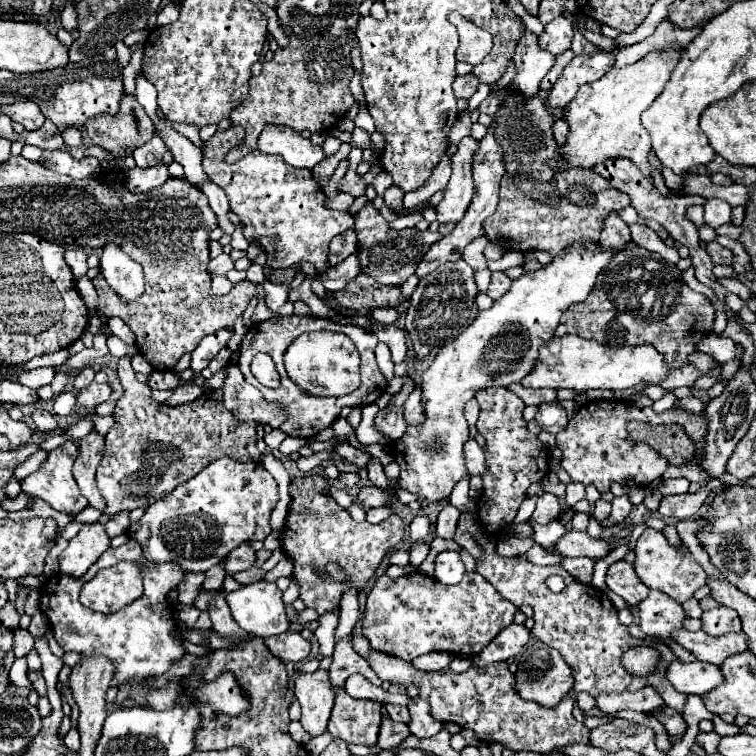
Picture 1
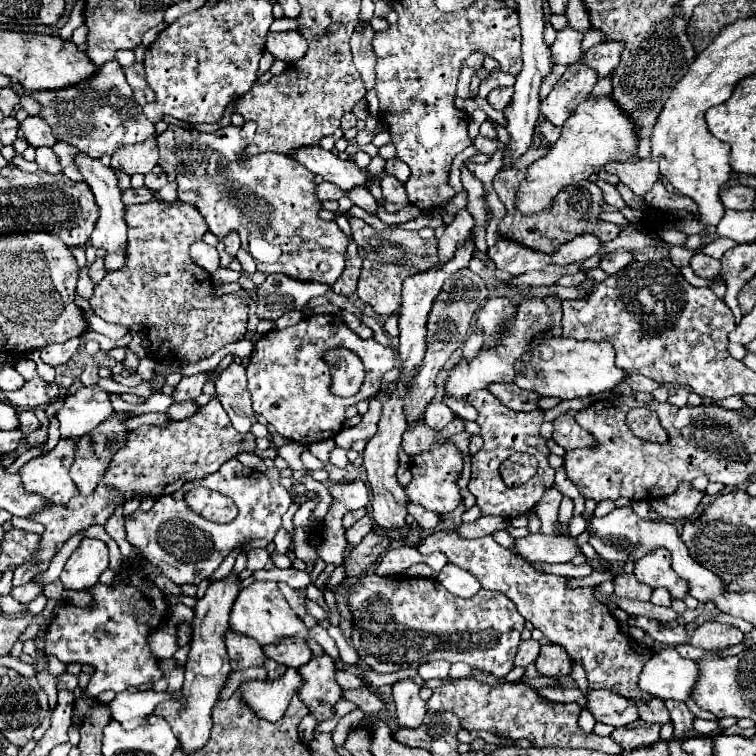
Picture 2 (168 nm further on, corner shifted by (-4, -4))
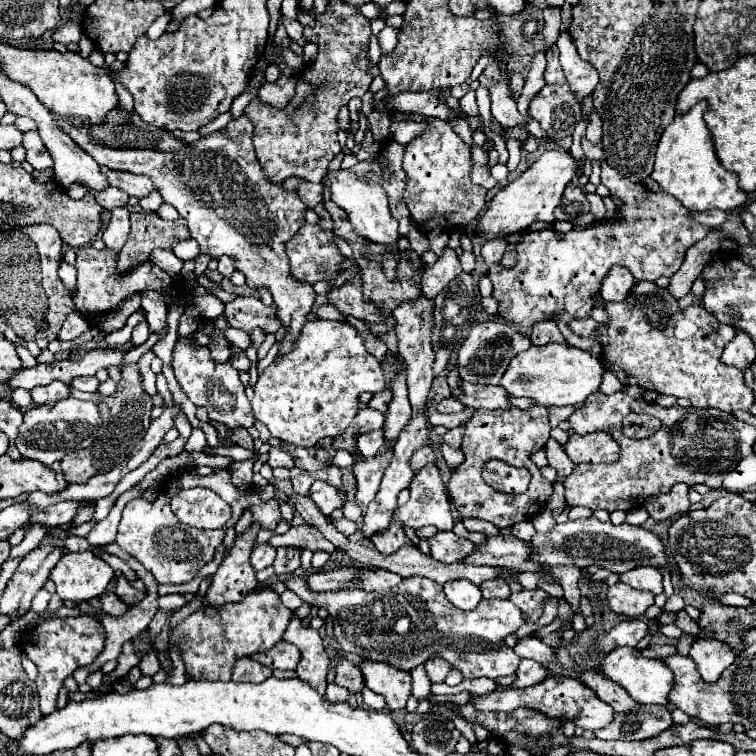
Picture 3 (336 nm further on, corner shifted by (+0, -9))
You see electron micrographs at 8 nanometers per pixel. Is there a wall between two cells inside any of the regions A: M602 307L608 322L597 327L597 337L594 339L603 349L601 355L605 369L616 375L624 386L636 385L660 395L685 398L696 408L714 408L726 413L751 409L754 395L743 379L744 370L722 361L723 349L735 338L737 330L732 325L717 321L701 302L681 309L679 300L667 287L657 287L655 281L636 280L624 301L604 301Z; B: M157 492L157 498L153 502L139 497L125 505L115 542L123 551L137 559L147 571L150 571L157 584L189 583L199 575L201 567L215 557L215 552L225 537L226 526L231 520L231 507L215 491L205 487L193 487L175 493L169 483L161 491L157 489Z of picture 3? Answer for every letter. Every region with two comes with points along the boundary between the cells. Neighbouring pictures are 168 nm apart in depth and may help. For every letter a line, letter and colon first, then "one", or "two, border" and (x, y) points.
A: one
B: two, border (176, 493), (170, 499), (169, 504), (172, 512), (182, 523), (205, 529), (225, 527)

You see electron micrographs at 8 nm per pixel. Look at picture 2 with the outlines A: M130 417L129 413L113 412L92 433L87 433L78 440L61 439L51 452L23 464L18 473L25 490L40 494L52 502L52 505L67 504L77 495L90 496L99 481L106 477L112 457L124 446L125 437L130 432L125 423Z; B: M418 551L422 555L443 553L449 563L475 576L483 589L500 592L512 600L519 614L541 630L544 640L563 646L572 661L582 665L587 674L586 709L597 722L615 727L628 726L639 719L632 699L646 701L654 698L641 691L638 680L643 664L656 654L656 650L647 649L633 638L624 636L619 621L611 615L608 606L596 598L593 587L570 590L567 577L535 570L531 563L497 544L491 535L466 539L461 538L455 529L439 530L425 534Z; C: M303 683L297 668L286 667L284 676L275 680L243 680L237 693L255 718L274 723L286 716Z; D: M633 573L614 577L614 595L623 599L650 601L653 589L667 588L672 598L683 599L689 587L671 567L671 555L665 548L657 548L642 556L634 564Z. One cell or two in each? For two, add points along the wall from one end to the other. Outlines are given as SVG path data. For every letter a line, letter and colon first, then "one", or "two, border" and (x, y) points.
A: two, border (76, 440), (74, 457), (69, 467), (69, 476), (80, 494)
B: two, border (589, 689), (603, 688), (631, 699)
C: one
D: two, border (632, 573), (639, 581), (646, 583), (652, 589)

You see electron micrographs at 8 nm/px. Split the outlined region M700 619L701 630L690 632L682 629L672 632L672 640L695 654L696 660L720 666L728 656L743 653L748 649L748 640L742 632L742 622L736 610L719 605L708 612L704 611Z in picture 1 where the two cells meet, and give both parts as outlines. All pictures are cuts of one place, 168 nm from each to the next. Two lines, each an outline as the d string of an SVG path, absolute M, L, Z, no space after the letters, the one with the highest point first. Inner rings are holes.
M722 605L703 612L701 619L702 629L707 635L721 637L727 633L740 633L742 622L739 614L732 608Z
M682 629L672 632L672 640L695 654L696 660L717 666L723 664L728 656L743 653L748 649L748 640L742 631L717 637L707 635L703 629L696 632Z

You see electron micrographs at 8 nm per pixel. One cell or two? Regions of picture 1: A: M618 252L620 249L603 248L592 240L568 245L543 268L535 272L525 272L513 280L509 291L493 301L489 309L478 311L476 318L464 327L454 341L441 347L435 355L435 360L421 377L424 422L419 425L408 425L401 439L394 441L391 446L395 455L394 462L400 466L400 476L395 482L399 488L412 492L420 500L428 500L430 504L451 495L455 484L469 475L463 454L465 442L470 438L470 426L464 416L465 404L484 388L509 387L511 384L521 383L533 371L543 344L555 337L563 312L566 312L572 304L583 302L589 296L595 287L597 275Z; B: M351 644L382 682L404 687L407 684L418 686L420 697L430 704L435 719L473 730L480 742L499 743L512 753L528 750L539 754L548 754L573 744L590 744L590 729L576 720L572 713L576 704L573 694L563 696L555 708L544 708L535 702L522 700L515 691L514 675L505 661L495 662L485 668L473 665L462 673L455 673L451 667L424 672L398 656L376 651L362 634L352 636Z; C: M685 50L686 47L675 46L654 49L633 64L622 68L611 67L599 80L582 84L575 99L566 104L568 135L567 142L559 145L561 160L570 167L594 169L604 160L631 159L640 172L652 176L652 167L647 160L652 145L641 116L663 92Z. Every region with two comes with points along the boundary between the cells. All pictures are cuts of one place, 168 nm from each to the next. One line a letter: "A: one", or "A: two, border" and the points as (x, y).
A: one
B: one
C: one

